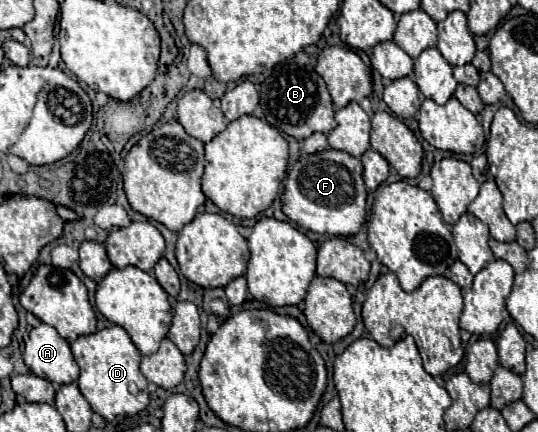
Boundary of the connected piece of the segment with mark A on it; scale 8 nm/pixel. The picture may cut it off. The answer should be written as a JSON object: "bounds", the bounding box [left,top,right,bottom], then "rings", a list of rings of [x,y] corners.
{"bounds":[24,324,80,386],"rings":[[[48,324],[30,330],[24,348],[24,362],[36,376],[46,378],[56,386],[70,384],[80,374],[68,342]]]}

